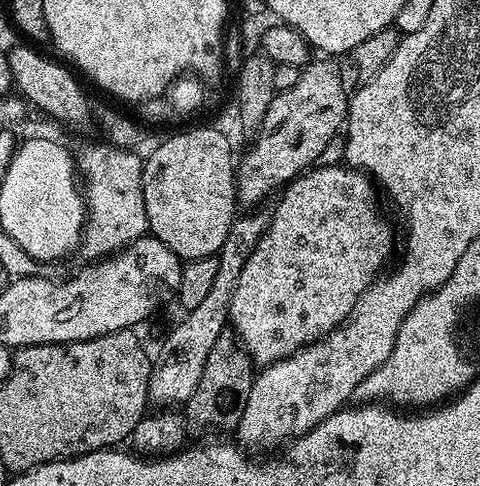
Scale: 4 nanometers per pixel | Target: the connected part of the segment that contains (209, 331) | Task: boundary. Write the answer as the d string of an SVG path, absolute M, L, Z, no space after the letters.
M243 213L236 218L235 224L229 229L229 237L225 237L225 245L219 250L217 281L213 281L205 301L201 301L197 309L186 312L182 316L184 319L164 337L163 348L160 349L159 356L154 356L151 364L147 397L152 404L183 405L189 397L193 397L193 389L197 389L197 381L201 381L201 373L205 370L205 357L209 357L209 349L213 349L217 337L228 330L227 310L233 297L233 289L237 285L237 277L241 275L249 253L253 253L257 241L267 228L268 216L255 214L259 213Z

